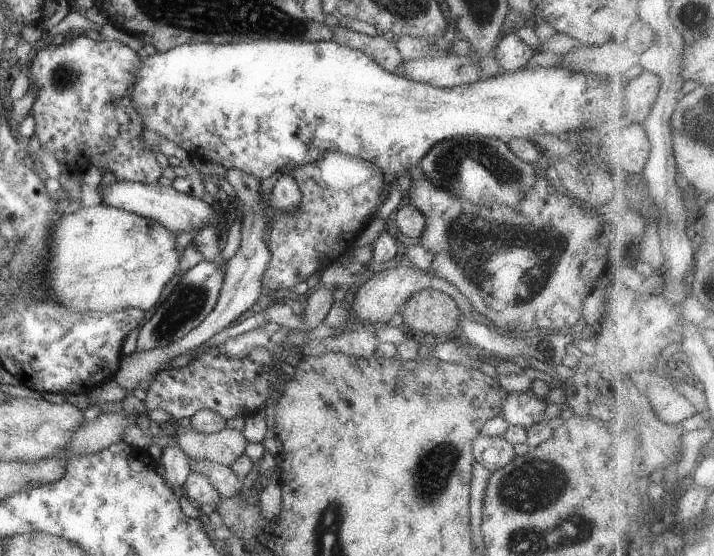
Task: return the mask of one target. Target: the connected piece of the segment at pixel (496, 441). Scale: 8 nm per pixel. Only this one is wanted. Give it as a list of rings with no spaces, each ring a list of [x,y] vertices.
[[[480,433],[473,442],[475,462],[479,462],[491,473],[509,463],[516,454],[511,445],[502,437],[489,437]]]

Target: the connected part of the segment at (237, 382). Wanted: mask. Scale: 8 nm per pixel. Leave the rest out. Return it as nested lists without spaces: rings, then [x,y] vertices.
[[[219,346],[208,347],[199,351],[198,357],[192,359],[186,366],[162,370],[151,380],[147,390],[141,397],[146,410],[162,408],[171,414],[175,423],[185,426],[185,422],[200,409],[217,412],[226,420],[240,416],[240,406],[248,408],[252,414],[252,396],[258,394],[256,384],[248,384],[252,380],[248,357],[235,359],[219,351]]]

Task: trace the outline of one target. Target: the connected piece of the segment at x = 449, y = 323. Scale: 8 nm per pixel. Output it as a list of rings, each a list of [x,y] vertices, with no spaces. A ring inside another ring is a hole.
[[[424,289],[419,290],[407,300],[399,320],[408,324],[410,328],[415,329],[418,335],[432,333],[441,340],[459,328],[461,315],[461,310],[458,309],[453,298],[434,289]]]

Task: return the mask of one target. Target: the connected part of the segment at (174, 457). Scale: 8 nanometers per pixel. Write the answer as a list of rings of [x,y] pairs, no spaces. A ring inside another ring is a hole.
[[[176,442],[170,443],[169,446],[161,450],[162,470],[166,471],[166,482],[174,491],[180,493],[182,486],[185,484],[188,475],[191,473],[191,462],[189,456],[178,447]]]

